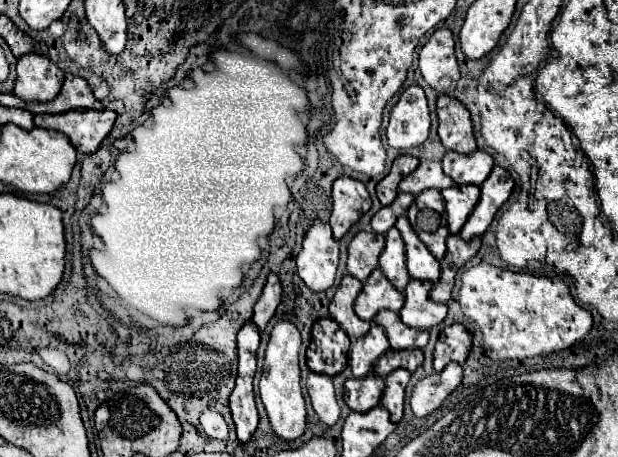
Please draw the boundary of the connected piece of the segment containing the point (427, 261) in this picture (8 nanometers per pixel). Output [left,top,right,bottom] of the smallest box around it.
[396,216,440,284]

